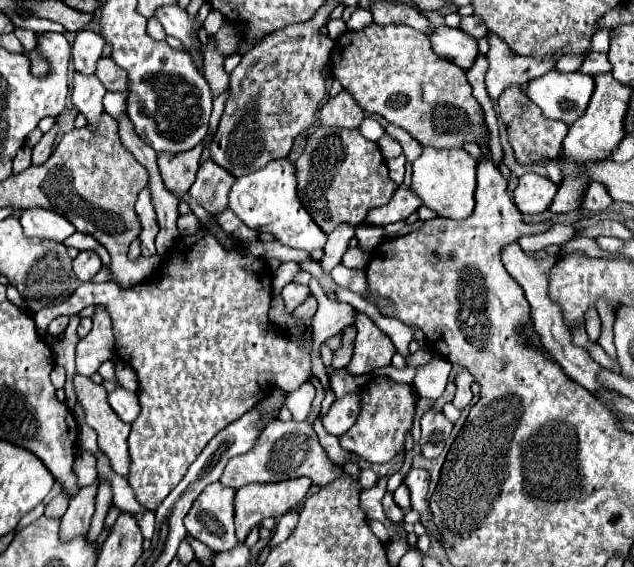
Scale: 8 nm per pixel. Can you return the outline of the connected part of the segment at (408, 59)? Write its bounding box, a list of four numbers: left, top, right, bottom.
[331,25,487,149]

